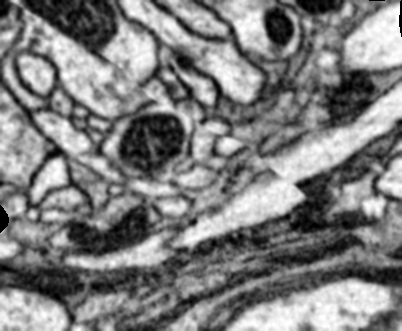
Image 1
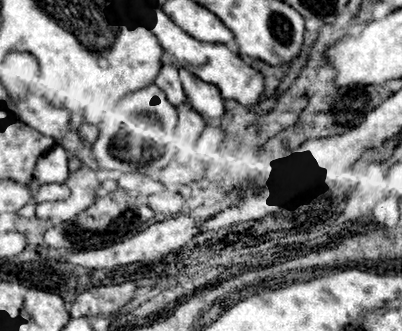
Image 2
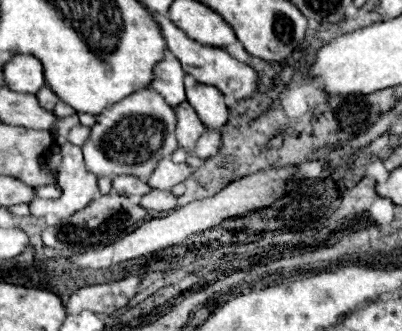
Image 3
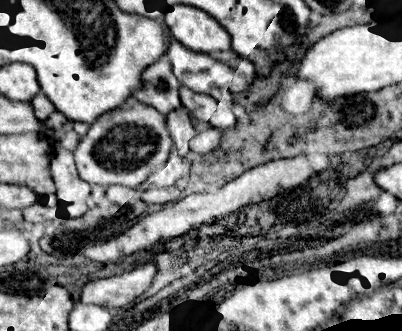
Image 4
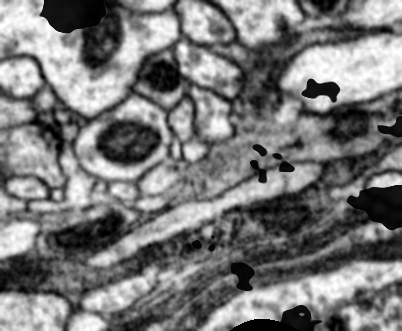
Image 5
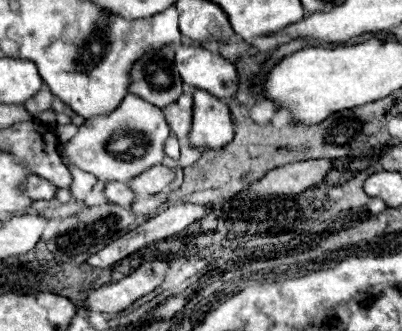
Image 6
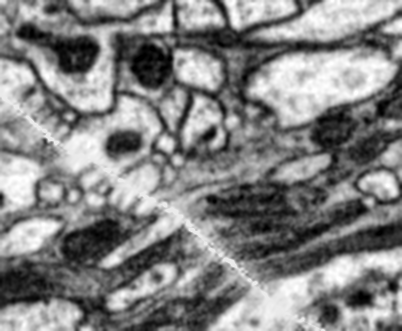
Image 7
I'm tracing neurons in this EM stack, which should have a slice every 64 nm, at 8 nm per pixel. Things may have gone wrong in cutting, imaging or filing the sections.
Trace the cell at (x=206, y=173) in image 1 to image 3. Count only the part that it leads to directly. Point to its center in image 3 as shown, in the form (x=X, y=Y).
(x=167, y=174)

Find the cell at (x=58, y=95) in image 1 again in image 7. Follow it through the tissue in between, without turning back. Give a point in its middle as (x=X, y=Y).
(x=34, y=103)

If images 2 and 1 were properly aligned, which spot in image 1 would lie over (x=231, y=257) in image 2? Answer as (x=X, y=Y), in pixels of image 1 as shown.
(x=235, y=262)

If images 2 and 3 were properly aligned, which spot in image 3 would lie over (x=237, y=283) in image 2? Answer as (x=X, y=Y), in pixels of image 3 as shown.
(x=232, y=282)

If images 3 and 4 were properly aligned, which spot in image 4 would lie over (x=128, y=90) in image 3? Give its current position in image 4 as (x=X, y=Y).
(x=123, y=97)

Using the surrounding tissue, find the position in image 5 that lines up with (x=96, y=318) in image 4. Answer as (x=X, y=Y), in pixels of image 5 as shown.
(x=91, y=325)

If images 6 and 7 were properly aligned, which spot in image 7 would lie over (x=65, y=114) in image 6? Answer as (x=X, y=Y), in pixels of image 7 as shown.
(x=60, y=111)

